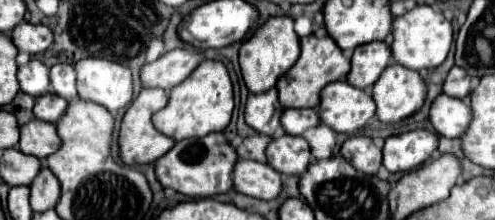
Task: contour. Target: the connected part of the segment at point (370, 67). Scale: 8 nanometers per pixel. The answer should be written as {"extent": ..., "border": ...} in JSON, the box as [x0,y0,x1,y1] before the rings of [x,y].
{"extent":[347,41,391,89],"border":[[[371,41],[359,45],[351,57],[351,71],[347,73],[347,83],[357,89],[371,89],[381,71],[391,63],[391,49],[383,41]]]}

